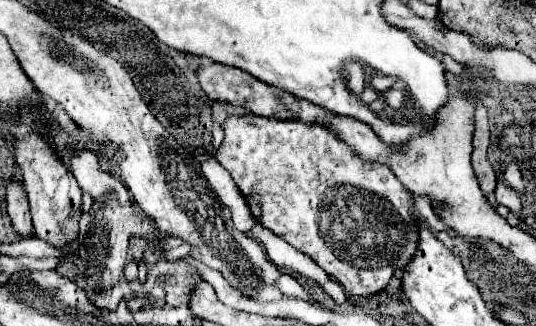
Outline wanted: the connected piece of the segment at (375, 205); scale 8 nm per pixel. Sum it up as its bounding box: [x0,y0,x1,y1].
[215,115,417,297]

